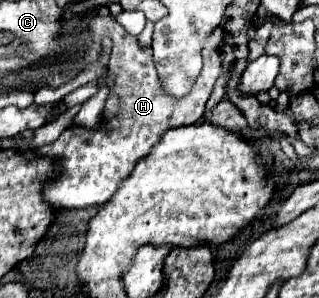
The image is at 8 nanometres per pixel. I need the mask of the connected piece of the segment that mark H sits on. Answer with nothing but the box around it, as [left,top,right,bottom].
[38,16,224,210]

